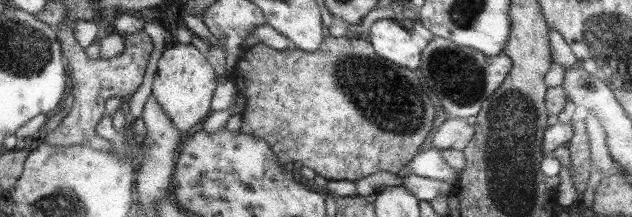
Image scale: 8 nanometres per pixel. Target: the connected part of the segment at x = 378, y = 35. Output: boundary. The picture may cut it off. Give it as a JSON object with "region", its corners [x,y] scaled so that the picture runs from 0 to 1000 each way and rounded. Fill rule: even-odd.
{"region":[[[598,88],[584,120],[584,189],[595,253],[644,318],[663,318],[666,207],[653,171],[653,134],[641,129],[630,88]]]}

